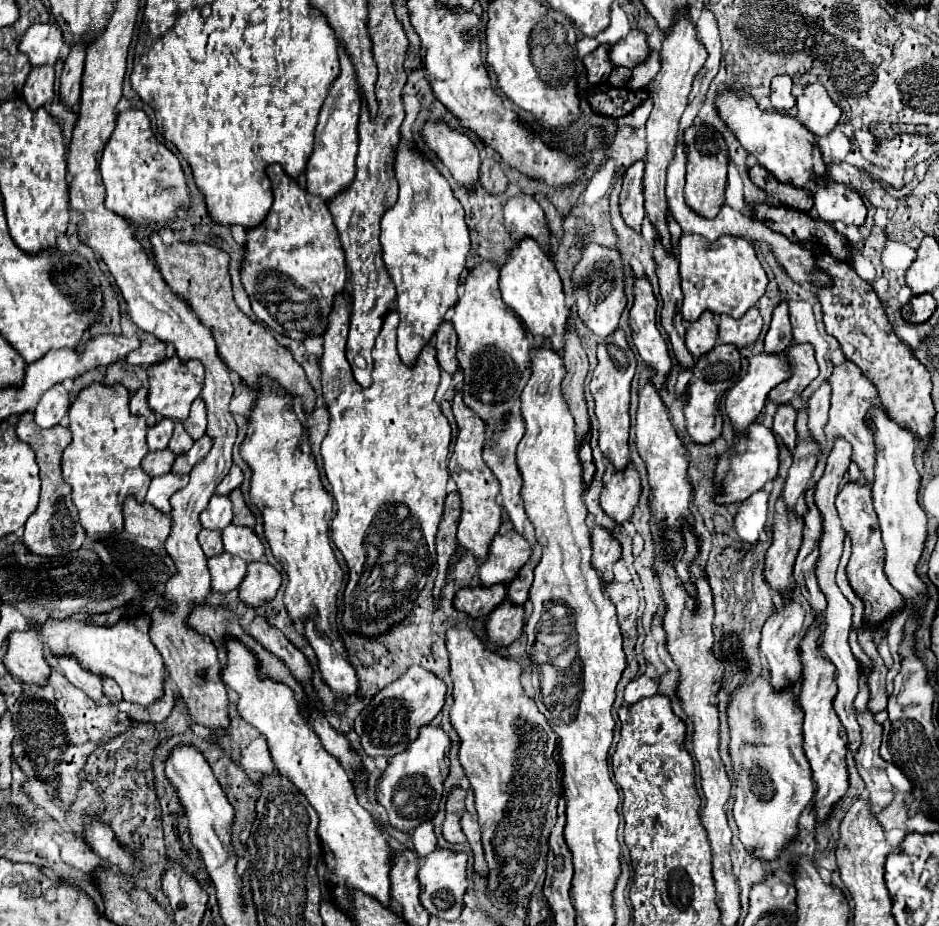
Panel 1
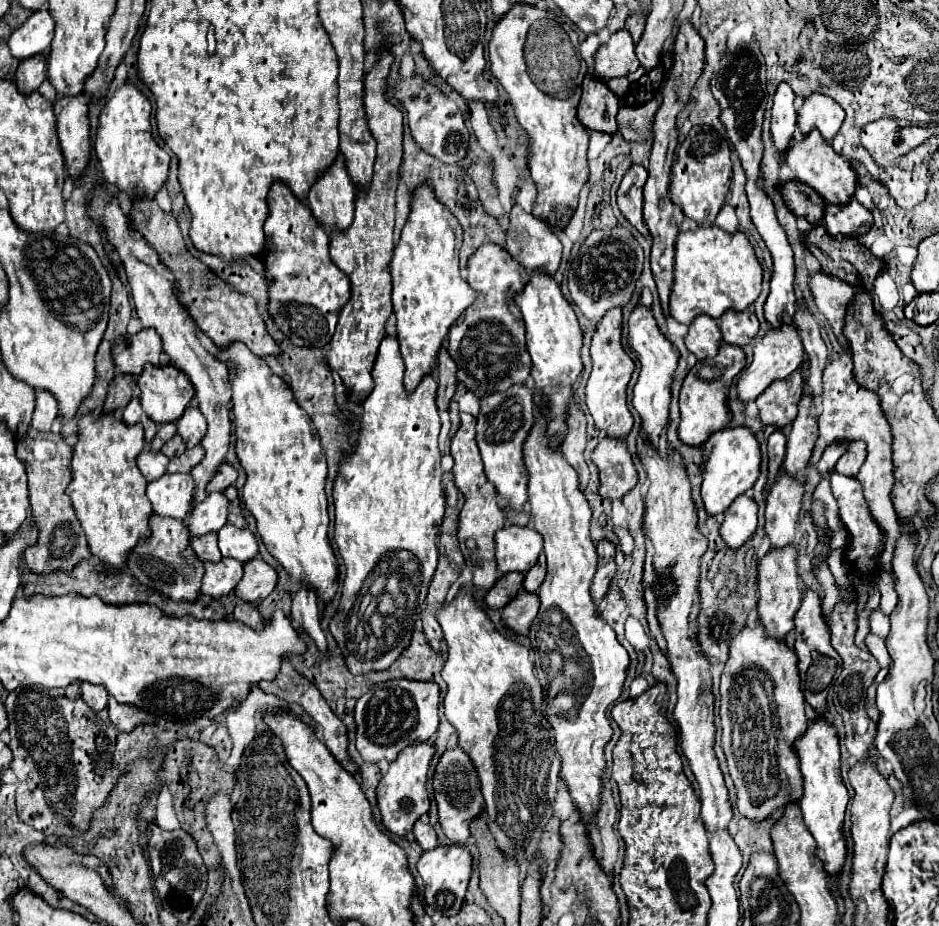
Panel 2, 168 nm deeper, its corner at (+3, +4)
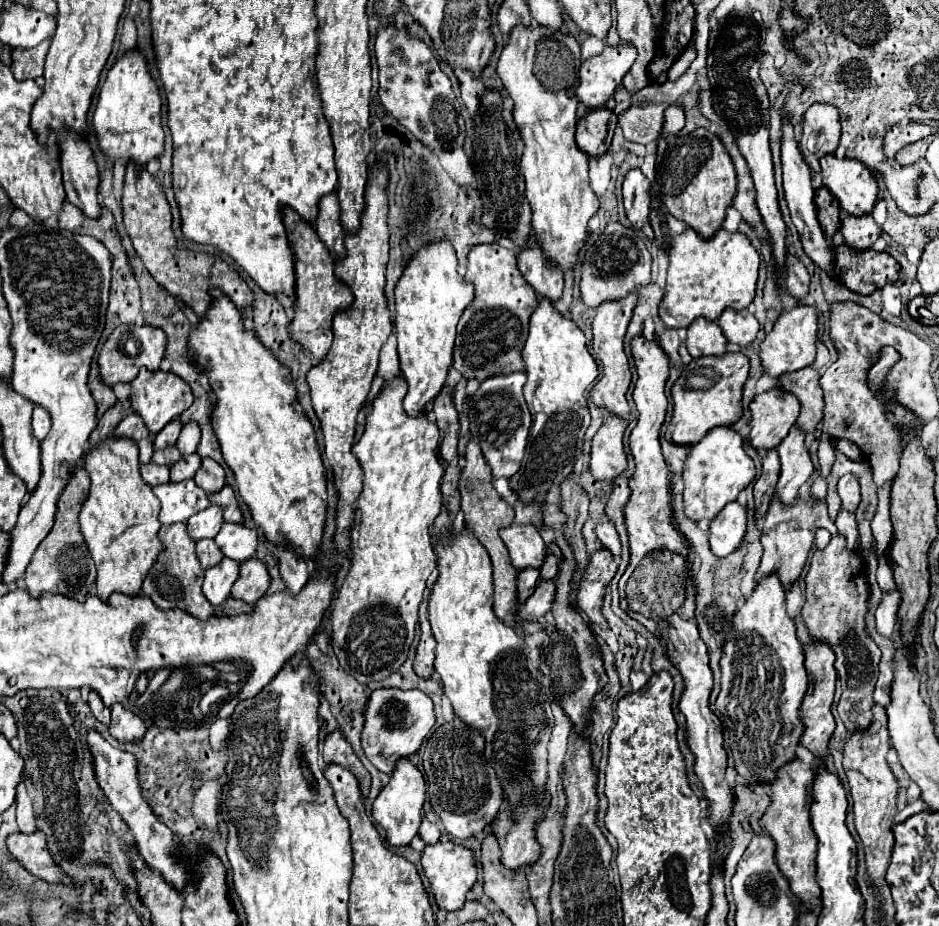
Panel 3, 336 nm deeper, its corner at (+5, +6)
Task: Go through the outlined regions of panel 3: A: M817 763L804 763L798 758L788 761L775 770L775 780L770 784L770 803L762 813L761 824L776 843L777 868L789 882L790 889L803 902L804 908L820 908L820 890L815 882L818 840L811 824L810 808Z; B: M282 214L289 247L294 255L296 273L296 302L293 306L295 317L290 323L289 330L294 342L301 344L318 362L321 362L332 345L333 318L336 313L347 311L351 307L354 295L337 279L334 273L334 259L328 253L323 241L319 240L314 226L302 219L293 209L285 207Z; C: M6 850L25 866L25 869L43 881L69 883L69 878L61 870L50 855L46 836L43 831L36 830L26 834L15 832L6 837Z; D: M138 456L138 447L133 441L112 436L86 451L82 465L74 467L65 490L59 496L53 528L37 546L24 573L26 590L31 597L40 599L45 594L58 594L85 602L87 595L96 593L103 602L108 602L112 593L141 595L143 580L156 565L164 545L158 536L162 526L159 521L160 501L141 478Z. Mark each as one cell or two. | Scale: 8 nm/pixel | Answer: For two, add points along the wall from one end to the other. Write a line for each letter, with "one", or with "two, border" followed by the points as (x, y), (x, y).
A: one
B: one
C: one
D: two, border (82, 464), (90, 484), (86, 499), (78, 512), (78, 523), (95, 568), (95, 592)

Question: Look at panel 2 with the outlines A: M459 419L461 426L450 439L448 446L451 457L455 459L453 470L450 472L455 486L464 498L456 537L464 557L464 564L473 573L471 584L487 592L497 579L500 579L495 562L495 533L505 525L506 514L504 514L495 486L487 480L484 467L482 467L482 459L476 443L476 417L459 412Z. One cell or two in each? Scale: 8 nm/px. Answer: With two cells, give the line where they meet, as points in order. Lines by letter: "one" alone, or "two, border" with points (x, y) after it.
A: one

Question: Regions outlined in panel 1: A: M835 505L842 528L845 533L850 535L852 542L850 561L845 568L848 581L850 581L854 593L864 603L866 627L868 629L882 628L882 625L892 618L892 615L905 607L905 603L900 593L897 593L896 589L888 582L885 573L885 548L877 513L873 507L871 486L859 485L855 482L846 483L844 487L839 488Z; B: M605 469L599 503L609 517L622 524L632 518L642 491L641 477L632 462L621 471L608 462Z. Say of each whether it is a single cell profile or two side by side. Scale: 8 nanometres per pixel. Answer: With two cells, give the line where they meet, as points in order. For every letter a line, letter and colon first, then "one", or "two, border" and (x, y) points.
A: one
B: one

